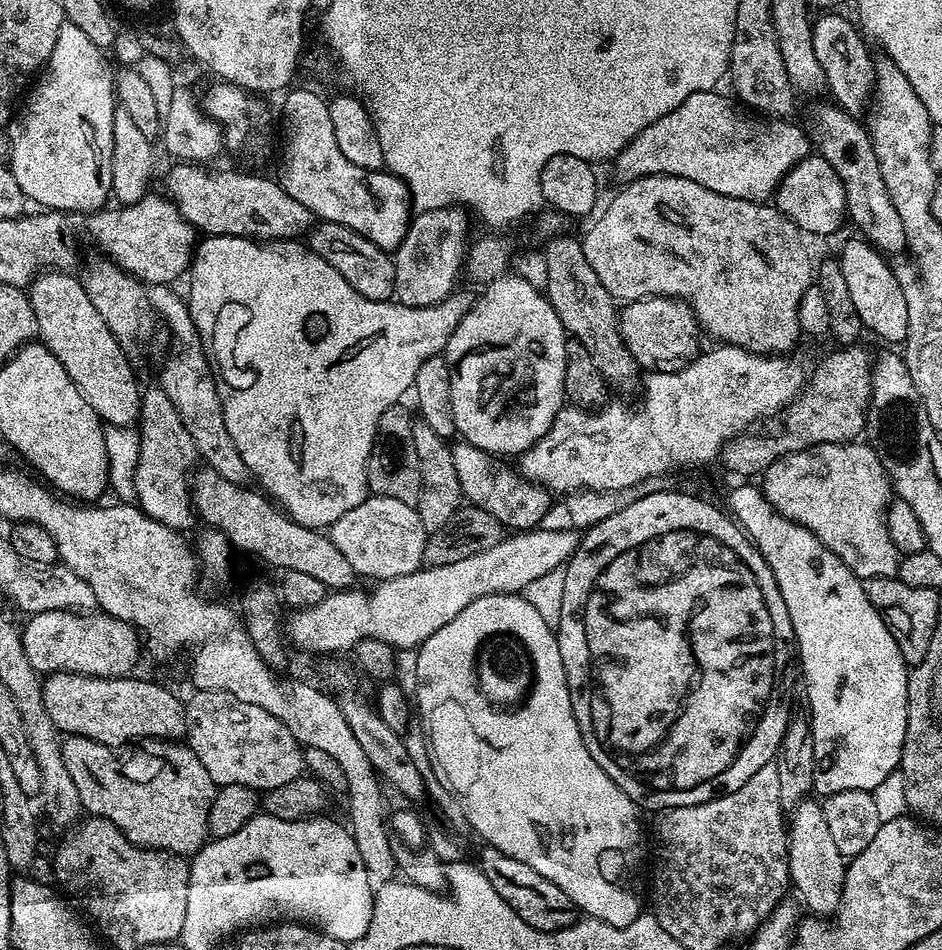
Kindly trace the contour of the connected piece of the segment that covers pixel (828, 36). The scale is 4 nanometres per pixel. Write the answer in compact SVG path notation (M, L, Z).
M828 10L820 17L815 17L812 26L814 38L814 54L822 66L822 74L826 74L827 91L832 92L831 99L843 112L860 118L869 111L874 99L876 86L876 66L874 56L868 53L870 44L862 35L861 29L852 24L836 10Z

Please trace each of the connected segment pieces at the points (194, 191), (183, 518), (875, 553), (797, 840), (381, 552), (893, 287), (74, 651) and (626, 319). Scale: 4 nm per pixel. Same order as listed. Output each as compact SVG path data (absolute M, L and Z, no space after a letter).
M176 162L173 165L173 168L164 176L165 190L163 189L163 191L166 193L167 199L176 205L176 209L180 211L182 218L186 218L186 222L190 222L197 233L204 236L244 236L248 240L267 242L269 240L300 240L307 237L314 227L312 212L306 210L306 206L302 206L302 202L296 201L295 198L290 198L290 194L286 194L286 190L275 179L267 180L264 176L247 176L244 172L211 172L208 168L200 168L204 166L196 162Z
M163 387L143 389L140 397L139 428L140 452L136 456L134 470L135 503L150 518L162 522L162 526L185 530L184 528L198 520L196 509L192 507L191 481L198 464L198 455L193 439L187 433Z
M819 444L806 450L788 452L762 473L763 480L762 491L770 506L774 506L778 514L810 530L814 538L818 538L826 550L833 552L861 582L896 576L901 555L888 533L888 506L893 499L894 489L884 468L884 461L871 444Z
M806 798L791 809L790 816L792 822L788 828L788 872L792 875L792 884L800 891L799 899L803 907L812 911L809 913L820 918L828 918L828 915L831 917L840 907L846 857L838 850L838 846L834 846L826 814L817 801L815 804L812 798Z
M373 495L338 518L328 532L334 546L338 546L343 557L350 562L353 573L357 577L369 576L372 582L419 572L424 564L424 547L430 535L422 526L413 505L396 498Z
M855 238L838 253L838 259L842 266L842 275L846 278L846 287L850 289L850 299L858 310L858 318L862 318L865 329L873 332L880 340L885 340L885 345L900 346L908 338L908 294L905 285L900 285L898 277L892 273L892 268L887 264L885 253L876 251L867 240Z
M69 611L37 612L27 620L28 625L23 625L20 637L26 658L37 674L81 672L83 676L115 678L129 675L140 660L142 640L137 629L113 616Z
M667 296L629 300L619 309L618 315L622 342L641 369L648 372L678 372L692 363L701 351L700 340L696 337L696 316L685 300Z

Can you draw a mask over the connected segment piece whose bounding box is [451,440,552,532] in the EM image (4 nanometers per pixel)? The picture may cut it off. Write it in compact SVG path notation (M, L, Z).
M460 440L454 444L451 458L454 470L457 470L458 482L462 486L465 499L473 506L486 510L498 518L501 525L513 531L531 531L537 529L552 505L552 496L543 485L526 480L515 469L502 468L496 472L491 455Z

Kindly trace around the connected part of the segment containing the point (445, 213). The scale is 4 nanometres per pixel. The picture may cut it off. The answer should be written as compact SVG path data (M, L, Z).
M460 206L429 208L413 215L392 261L394 296L399 303L425 308L435 306L452 295L457 287L456 275L462 272L470 244L467 215L469 213Z

